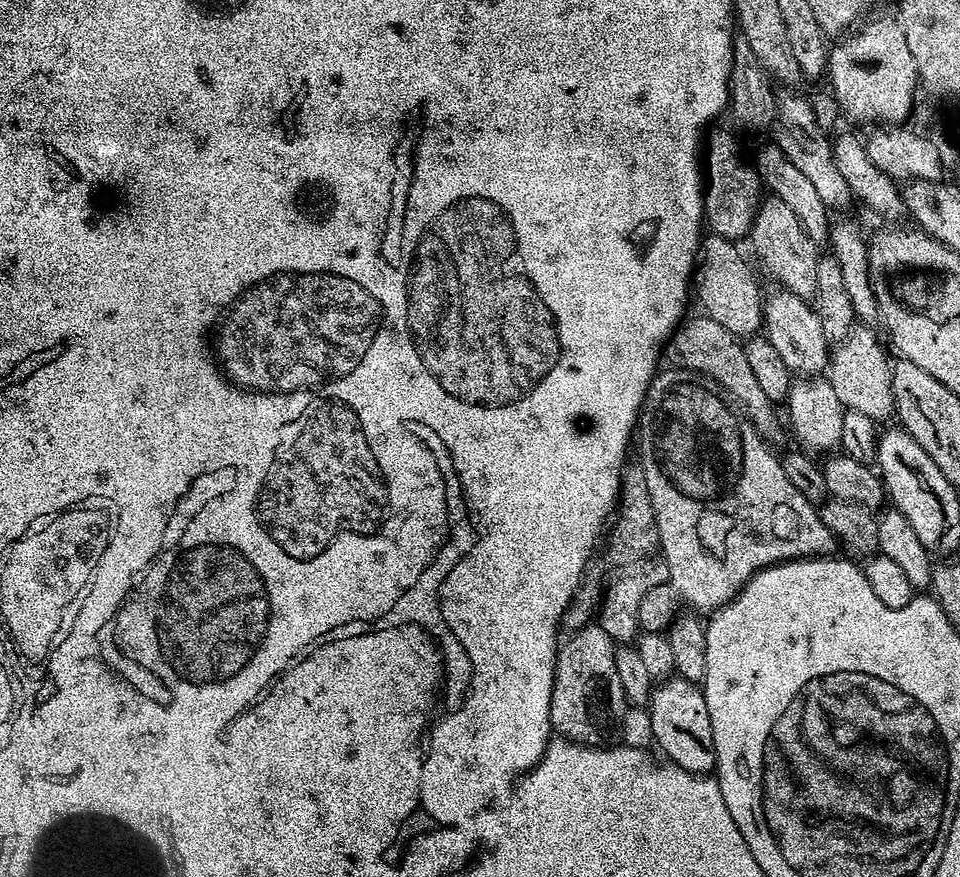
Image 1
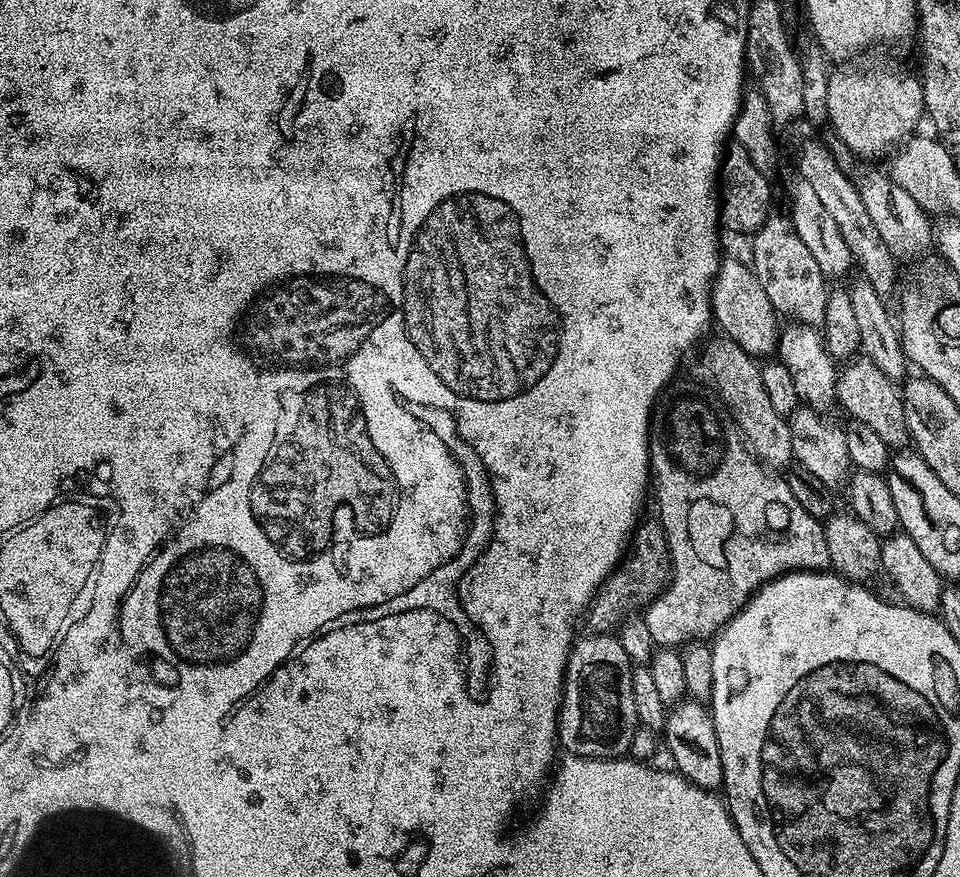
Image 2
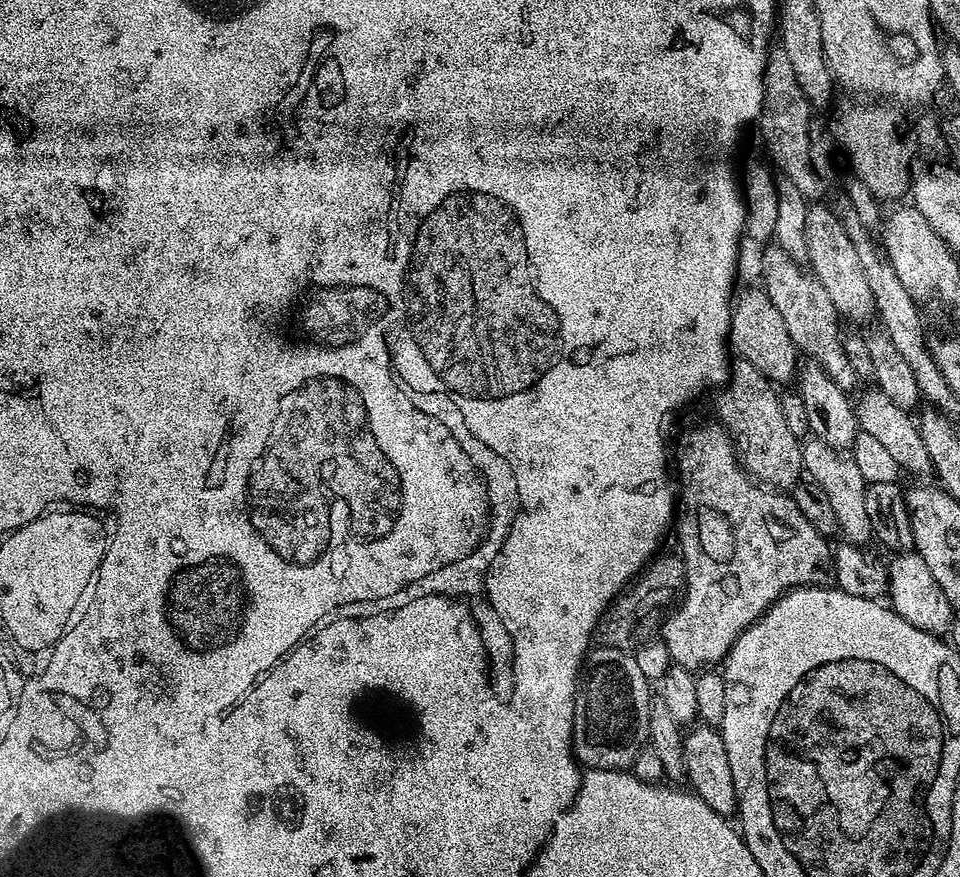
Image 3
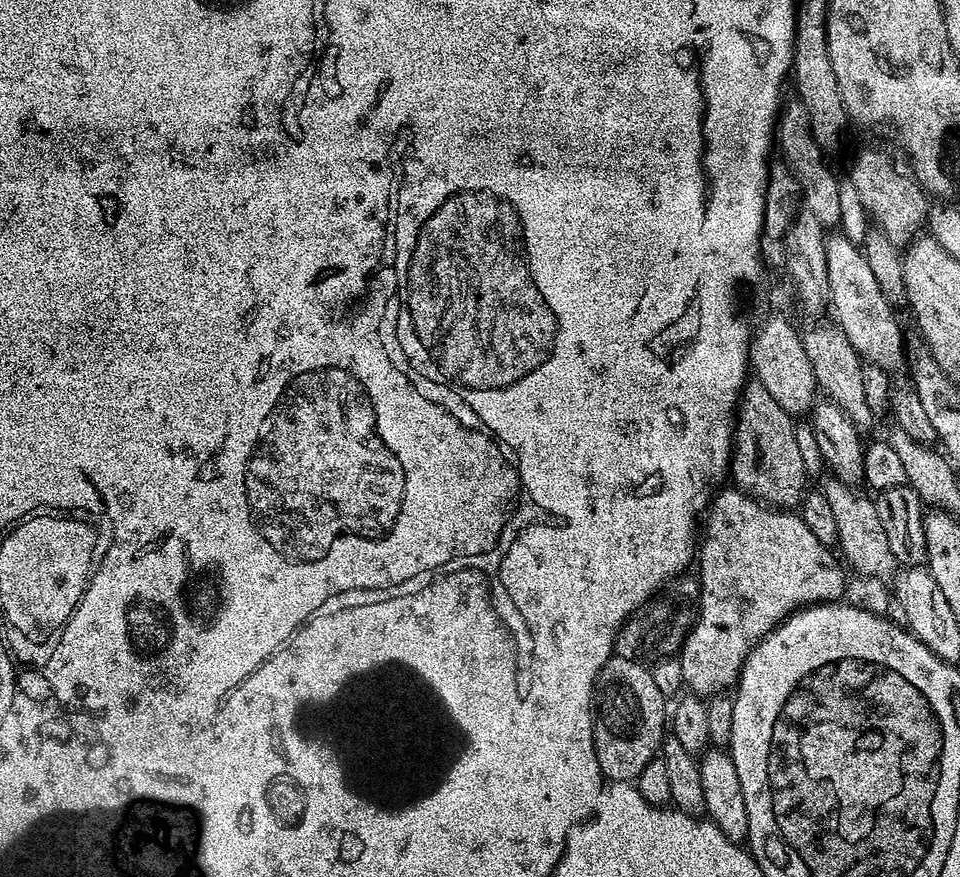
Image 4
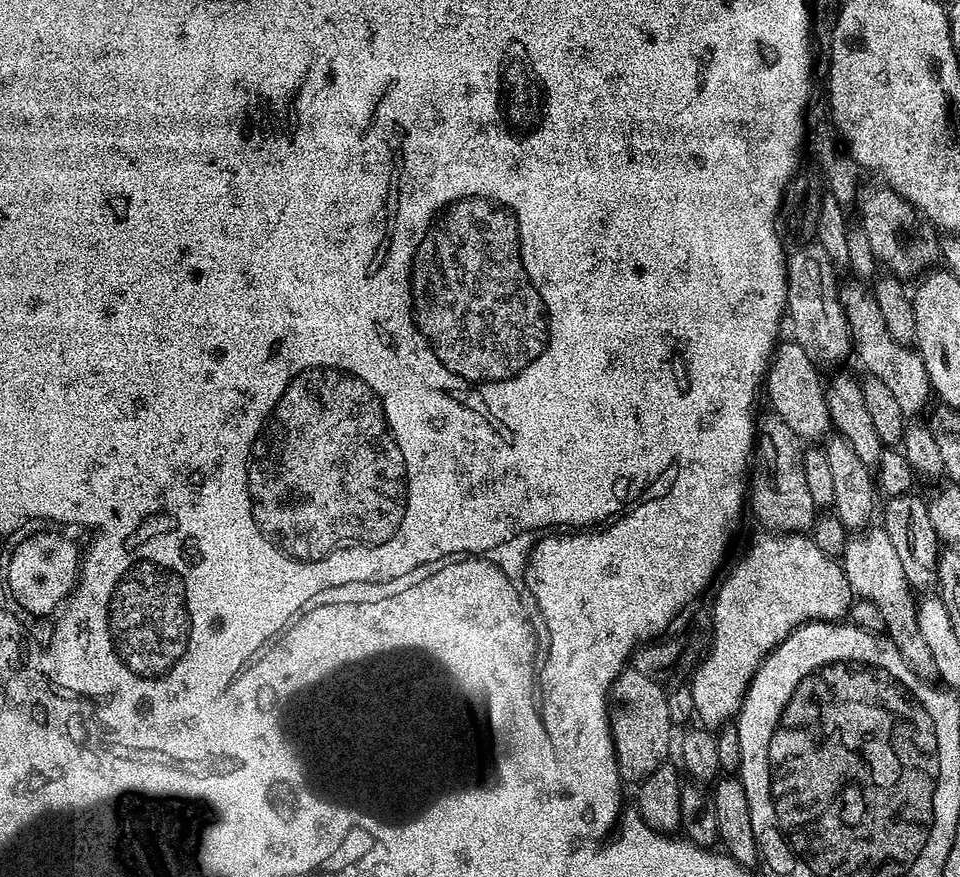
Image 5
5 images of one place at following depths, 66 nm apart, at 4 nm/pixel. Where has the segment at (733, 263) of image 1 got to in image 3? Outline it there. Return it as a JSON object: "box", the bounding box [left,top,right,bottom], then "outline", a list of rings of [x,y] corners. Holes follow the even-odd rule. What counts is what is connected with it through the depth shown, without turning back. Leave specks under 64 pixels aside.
{"box":[729,287,798,386],"outline":[[[763,287],[748,288],[745,292],[737,291],[731,305],[732,326],[729,332],[730,344],[739,359],[750,362],[757,370],[762,370],[766,378],[777,385],[784,386],[787,380],[797,375],[798,349],[790,338],[790,330],[786,330],[786,322],[782,322],[782,314],[774,310],[774,302],[770,302]]]}

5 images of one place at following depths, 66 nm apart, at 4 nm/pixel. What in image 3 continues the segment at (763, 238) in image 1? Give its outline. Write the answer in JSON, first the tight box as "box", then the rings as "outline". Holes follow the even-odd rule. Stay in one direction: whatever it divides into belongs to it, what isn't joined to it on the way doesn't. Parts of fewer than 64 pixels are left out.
{"box":[760,246,858,390],"outline":[[[768,246],[763,250],[764,257],[760,260],[760,272],[764,275],[762,287],[767,292],[770,302],[774,302],[774,310],[782,314],[782,322],[786,322],[786,330],[790,330],[790,338],[795,342],[797,349],[801,353],[808,355],[807,359],[818,365],[830,376],[830,382],[845,390],[852,390],[858,384],[858,377],[850,360],[846,356],[842,333],[840,334],[841,317],[838,315],[834,302],[830,302],[830,294],[826,294],[826,289],[822,287],[822,282],[810,271],[801,261],[795,260],[786,250],[777,246]]]}

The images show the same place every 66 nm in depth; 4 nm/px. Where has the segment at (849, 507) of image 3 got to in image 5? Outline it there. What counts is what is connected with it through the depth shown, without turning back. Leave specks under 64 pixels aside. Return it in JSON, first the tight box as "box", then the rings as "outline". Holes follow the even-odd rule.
{"box":[842,526,935,677],"outline":[[[869,526],[855,533],[844,548],[842,563],[853,593],[859,599],[870,600],[878,606],[884,619],[884,632],[894,642],[902,658],[906,658],[906,662],[919,676],[935,677],[934,657],[922,639],[922,630],[918,630],[917,597],[912,597],[914,589],[908,584],[901,560],[884,527]]]}

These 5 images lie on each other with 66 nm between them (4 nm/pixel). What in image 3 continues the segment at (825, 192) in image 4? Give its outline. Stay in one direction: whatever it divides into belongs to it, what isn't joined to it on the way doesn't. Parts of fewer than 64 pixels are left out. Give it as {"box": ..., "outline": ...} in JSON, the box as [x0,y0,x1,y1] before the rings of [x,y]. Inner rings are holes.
{"box":[758,49,824,200],"outline":[[[773,49],[765,61],[763,110],[760,112],[758,127],[771,160],[777,164],[777,171],[789,177],[798,192],[806,200],[821,199],[824,182],[813,169],[810,158],[810,124],[814,112],[805,92],[798,85],[798,78],[783,49]]]}

